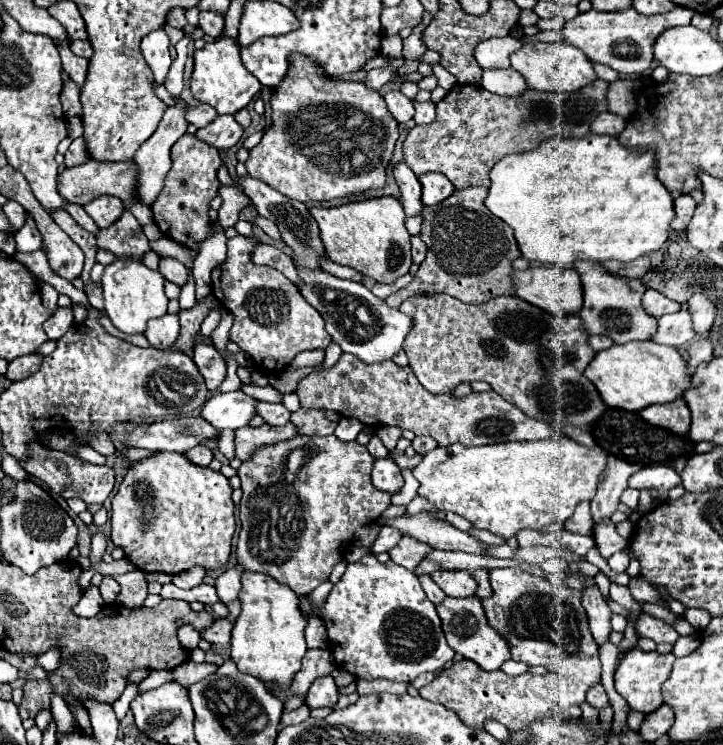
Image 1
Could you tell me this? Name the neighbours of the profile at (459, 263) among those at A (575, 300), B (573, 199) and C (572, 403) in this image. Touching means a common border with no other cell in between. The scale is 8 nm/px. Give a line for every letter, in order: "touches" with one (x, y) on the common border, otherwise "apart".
A: touches (513, 282)
B: touches (502, 221)
C: touches (455, 297)

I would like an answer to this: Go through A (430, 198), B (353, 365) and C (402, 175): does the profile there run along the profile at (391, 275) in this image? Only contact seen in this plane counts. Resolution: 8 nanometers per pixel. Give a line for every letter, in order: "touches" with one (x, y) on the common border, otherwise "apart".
A: apart
B: apart
C: touches (402, 207)

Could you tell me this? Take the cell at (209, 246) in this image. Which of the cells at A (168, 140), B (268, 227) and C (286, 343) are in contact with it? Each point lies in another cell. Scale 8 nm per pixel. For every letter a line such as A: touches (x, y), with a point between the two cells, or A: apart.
A: apart
B: apart
C: touches (216, 266)

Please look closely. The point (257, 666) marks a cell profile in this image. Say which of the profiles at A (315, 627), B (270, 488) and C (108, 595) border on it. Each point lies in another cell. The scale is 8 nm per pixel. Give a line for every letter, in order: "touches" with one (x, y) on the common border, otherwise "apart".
A: touches (304, 634)
B: touches (275, 580)
C: apart

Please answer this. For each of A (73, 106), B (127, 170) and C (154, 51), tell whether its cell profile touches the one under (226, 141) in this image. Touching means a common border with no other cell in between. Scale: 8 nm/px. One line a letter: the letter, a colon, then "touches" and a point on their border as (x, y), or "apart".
A: apart
B: apart
C: apart

